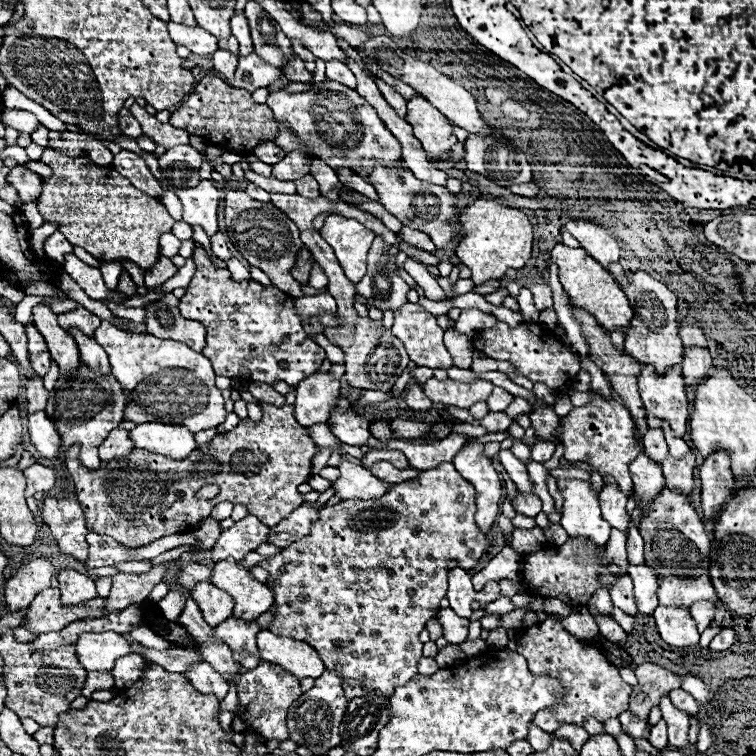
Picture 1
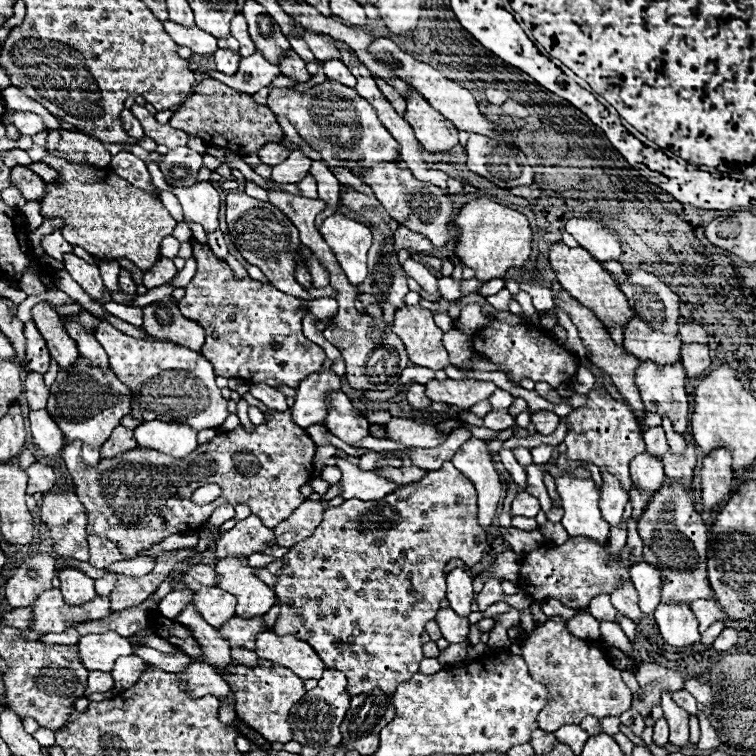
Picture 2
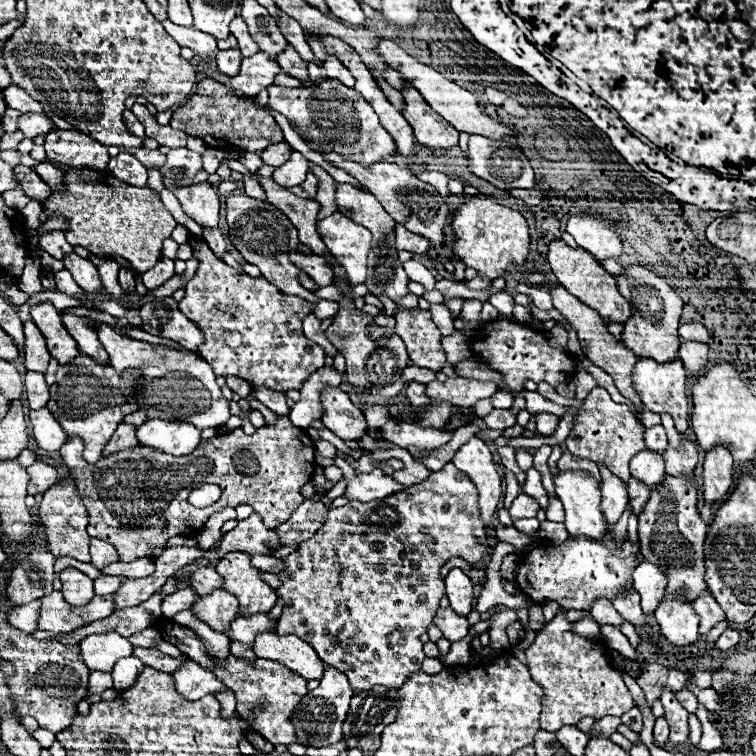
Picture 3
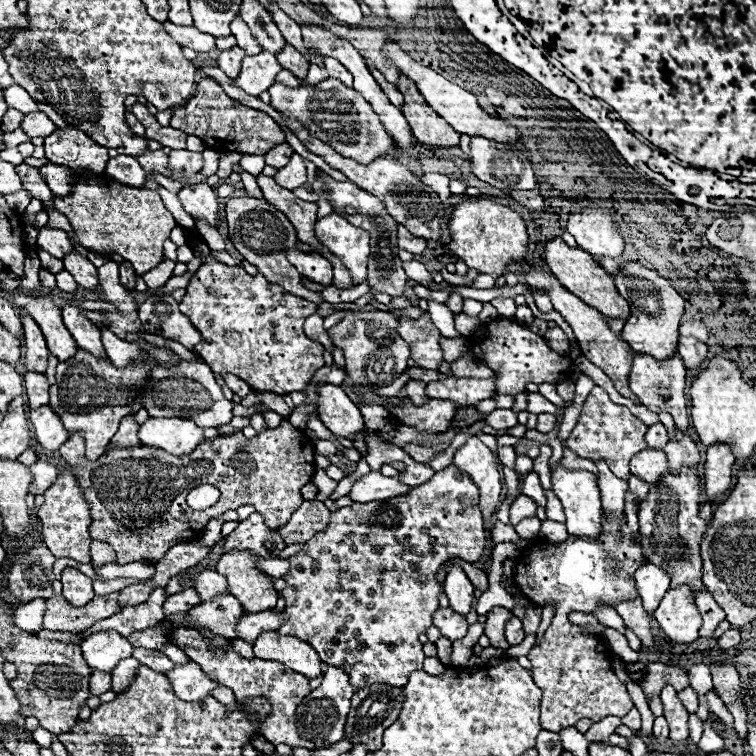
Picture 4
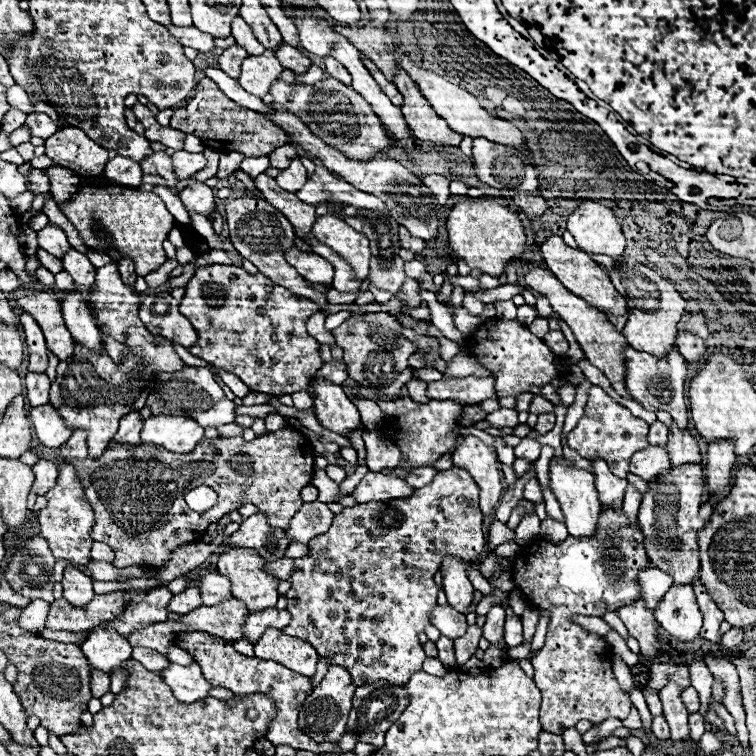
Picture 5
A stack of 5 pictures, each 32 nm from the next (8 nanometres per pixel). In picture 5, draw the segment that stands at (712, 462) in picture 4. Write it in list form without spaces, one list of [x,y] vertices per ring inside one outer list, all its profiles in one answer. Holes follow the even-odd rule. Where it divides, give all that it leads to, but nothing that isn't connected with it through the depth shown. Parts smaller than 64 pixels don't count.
[[[718,440],[716,444],[708,444],[708,460],[706,460],[706,484],[708,494],[714,496],[716,492],[726,490],[732,478],[732,466],[736,462],[736,456],[732,452],[732,444],[726,440]]]

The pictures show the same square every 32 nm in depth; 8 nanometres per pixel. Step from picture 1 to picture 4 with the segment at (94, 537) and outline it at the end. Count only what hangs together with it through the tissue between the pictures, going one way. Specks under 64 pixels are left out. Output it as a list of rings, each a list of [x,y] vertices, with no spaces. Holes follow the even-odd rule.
[[[92,540],[92,544],[90,544],[90,556],[92,556],[92,564],[94,566],[116,562],[114,548],[110,544],[106,544],[106,542],[100,542],[100,540]]]

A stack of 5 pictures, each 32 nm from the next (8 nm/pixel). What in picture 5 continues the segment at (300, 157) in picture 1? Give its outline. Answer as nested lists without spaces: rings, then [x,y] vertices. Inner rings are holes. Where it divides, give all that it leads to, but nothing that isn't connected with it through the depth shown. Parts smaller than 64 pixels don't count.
[[[296,156],[287,169],[281,170],[275,180],[280,187],[292,193],[302,188],[306,182],[306,168],[300,162],[300,156]]]

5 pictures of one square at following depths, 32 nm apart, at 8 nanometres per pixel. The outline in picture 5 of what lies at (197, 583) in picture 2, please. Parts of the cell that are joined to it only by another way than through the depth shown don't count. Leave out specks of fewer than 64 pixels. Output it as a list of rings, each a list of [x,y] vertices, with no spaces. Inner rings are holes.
[[[206,572],[202,578],[198,578],[198,590],[202,594],[204,604],[218,604],[224,598],[232,596],[230,580],[216,572]]]

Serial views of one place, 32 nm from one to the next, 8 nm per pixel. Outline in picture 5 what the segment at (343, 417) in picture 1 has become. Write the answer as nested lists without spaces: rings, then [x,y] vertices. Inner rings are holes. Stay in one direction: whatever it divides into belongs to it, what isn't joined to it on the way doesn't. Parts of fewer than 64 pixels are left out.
[[[312,380],[310,384],[314,388],[314,412],[324,428],[342,436],[360,430],[360,412],[348,400],[342,386],[328,384],[324,380]]]

